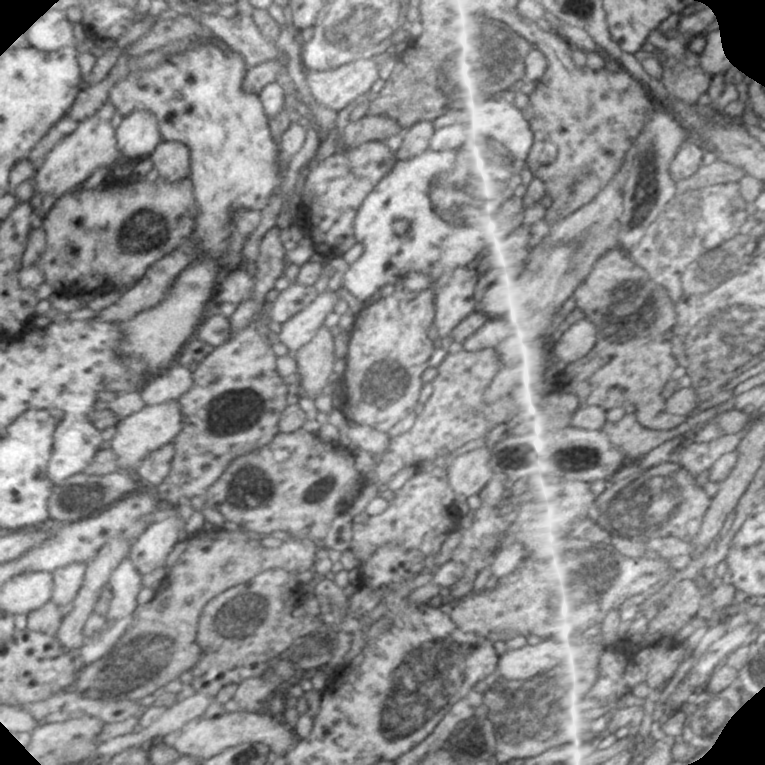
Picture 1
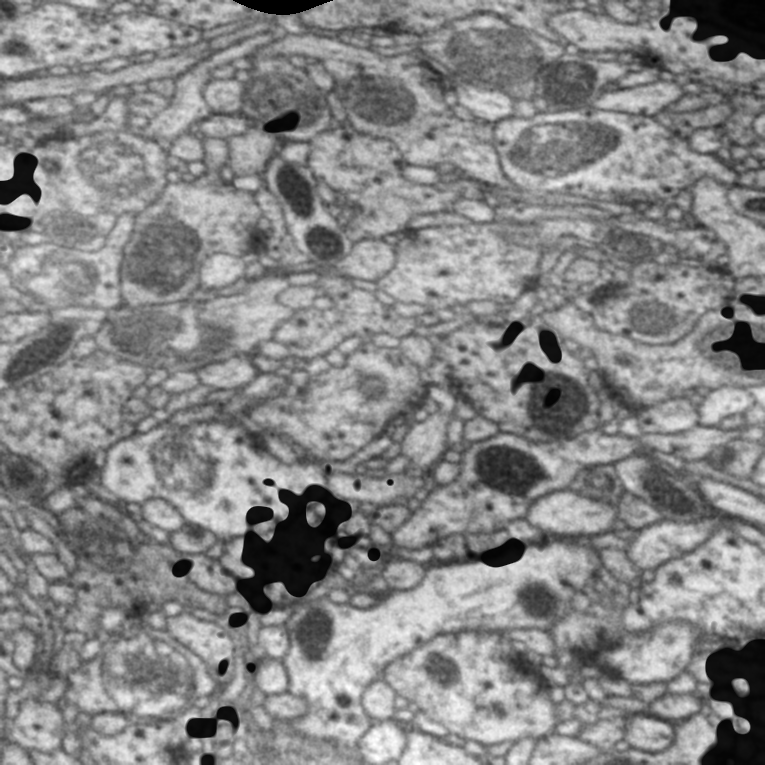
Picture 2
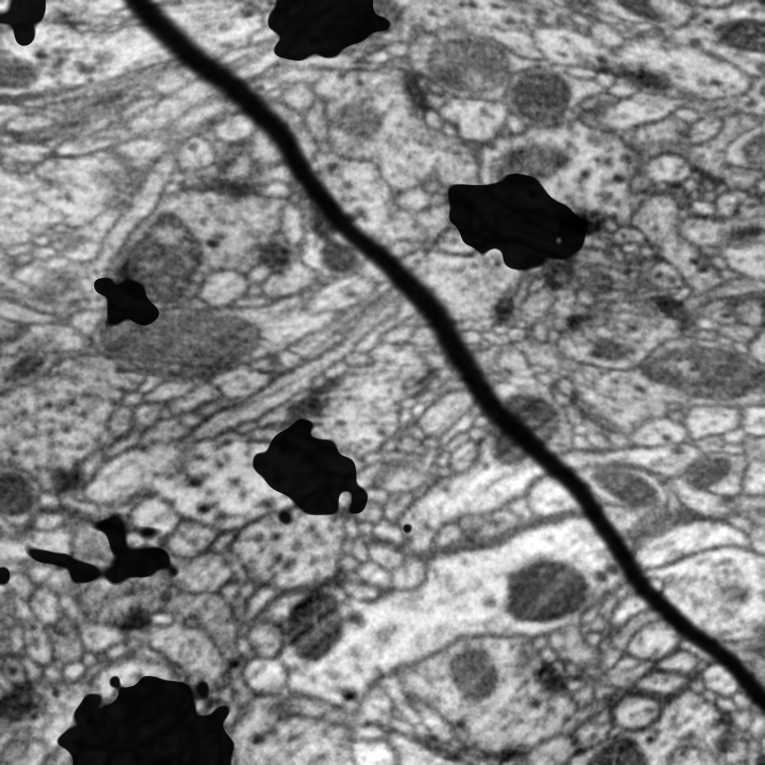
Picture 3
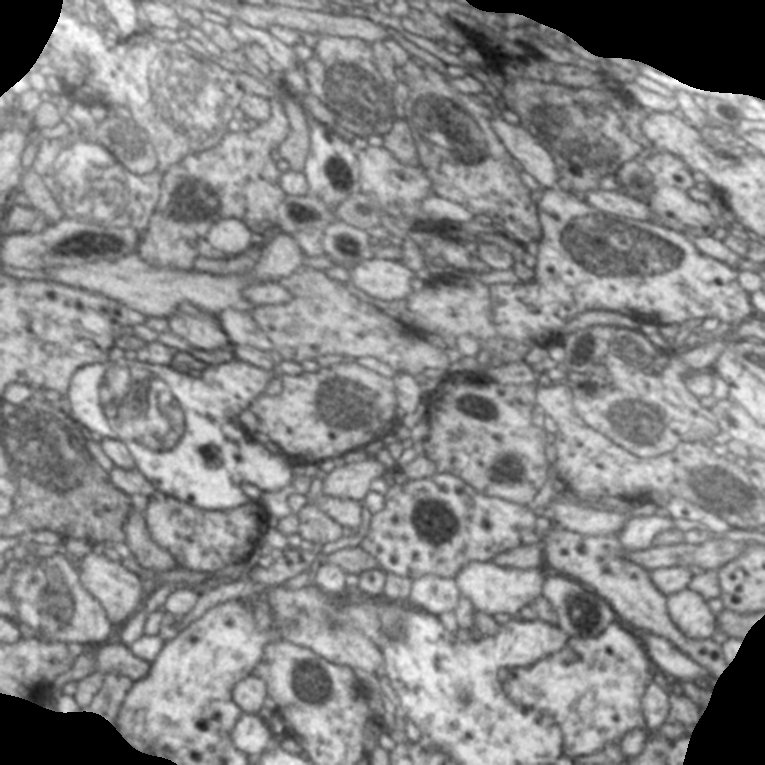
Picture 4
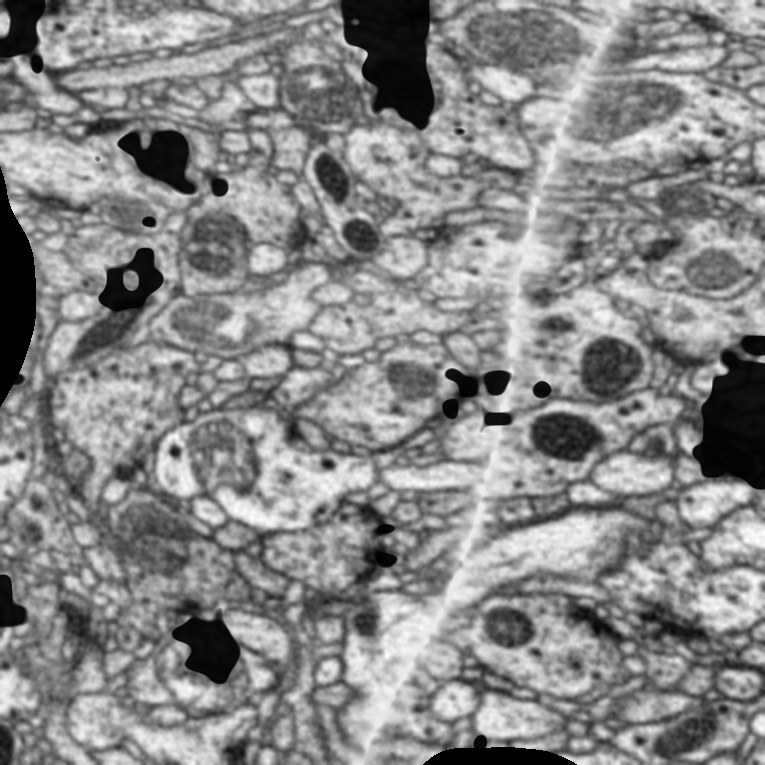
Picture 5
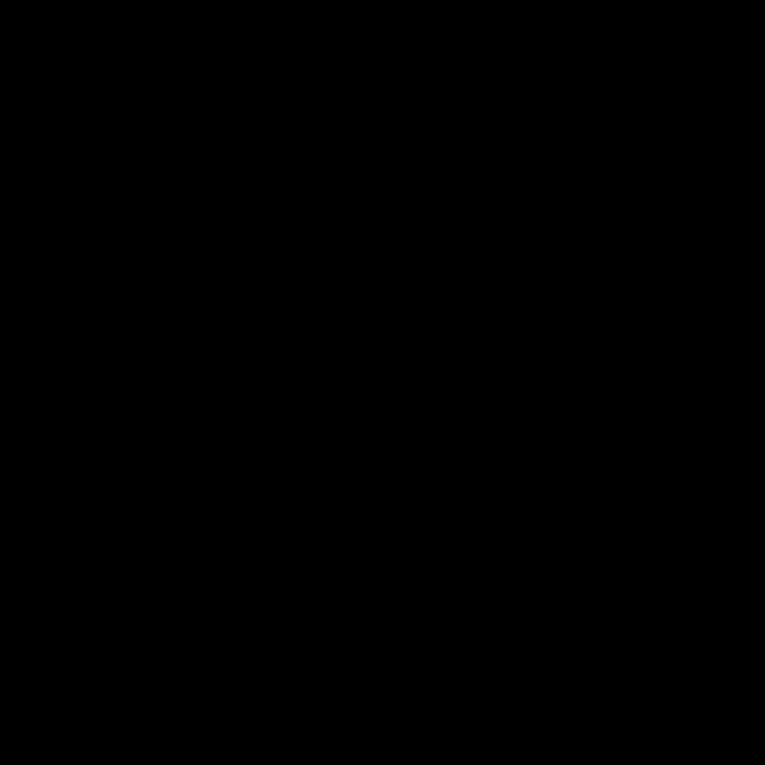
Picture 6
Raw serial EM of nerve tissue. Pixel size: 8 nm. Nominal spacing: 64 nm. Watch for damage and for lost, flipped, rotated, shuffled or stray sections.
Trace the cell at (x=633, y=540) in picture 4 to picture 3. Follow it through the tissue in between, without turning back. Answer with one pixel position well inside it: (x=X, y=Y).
(x=708, y=421)

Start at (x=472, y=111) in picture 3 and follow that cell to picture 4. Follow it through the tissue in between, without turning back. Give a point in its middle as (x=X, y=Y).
(x=522, y=145)

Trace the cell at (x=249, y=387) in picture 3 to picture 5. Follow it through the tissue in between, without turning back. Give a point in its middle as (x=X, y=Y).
(x=277, y=361)

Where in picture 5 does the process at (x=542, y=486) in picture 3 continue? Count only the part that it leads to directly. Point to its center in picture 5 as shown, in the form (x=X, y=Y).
(x=626, y=474)

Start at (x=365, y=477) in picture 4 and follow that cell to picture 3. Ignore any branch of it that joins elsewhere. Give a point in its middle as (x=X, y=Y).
(x=439, y=417)

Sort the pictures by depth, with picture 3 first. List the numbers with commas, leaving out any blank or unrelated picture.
3, 2, 5, 1, 4

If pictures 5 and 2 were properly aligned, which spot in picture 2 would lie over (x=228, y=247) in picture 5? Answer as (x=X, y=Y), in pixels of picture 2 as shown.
(x=177, y=260)

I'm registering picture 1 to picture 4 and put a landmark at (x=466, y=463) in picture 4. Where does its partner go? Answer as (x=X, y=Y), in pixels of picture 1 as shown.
(x=274, y=457)

